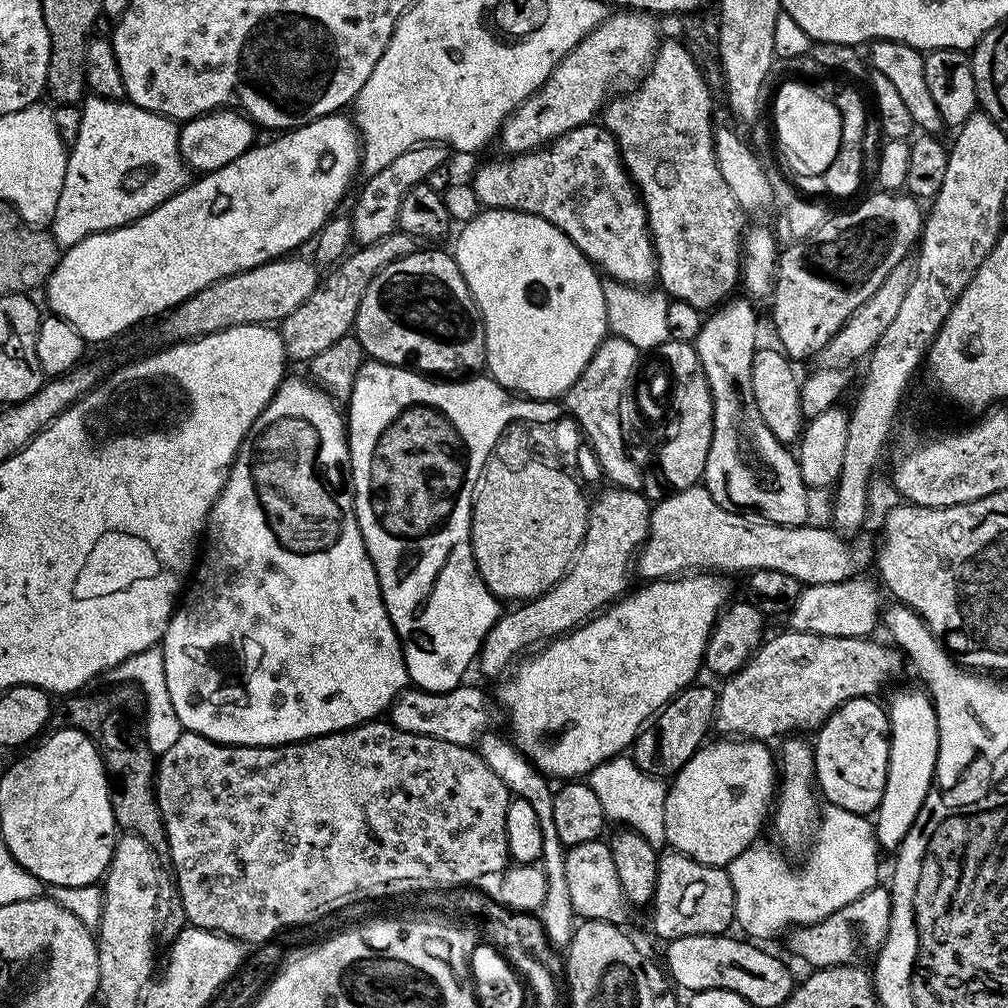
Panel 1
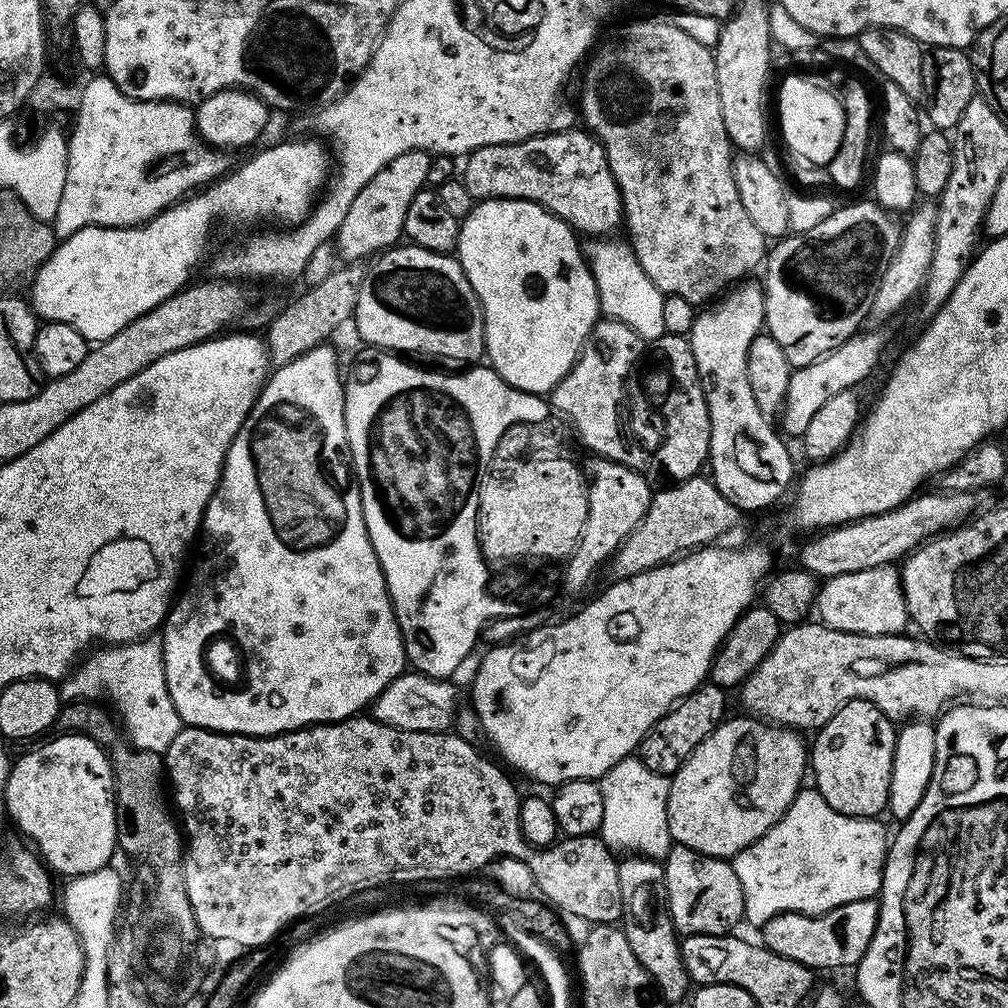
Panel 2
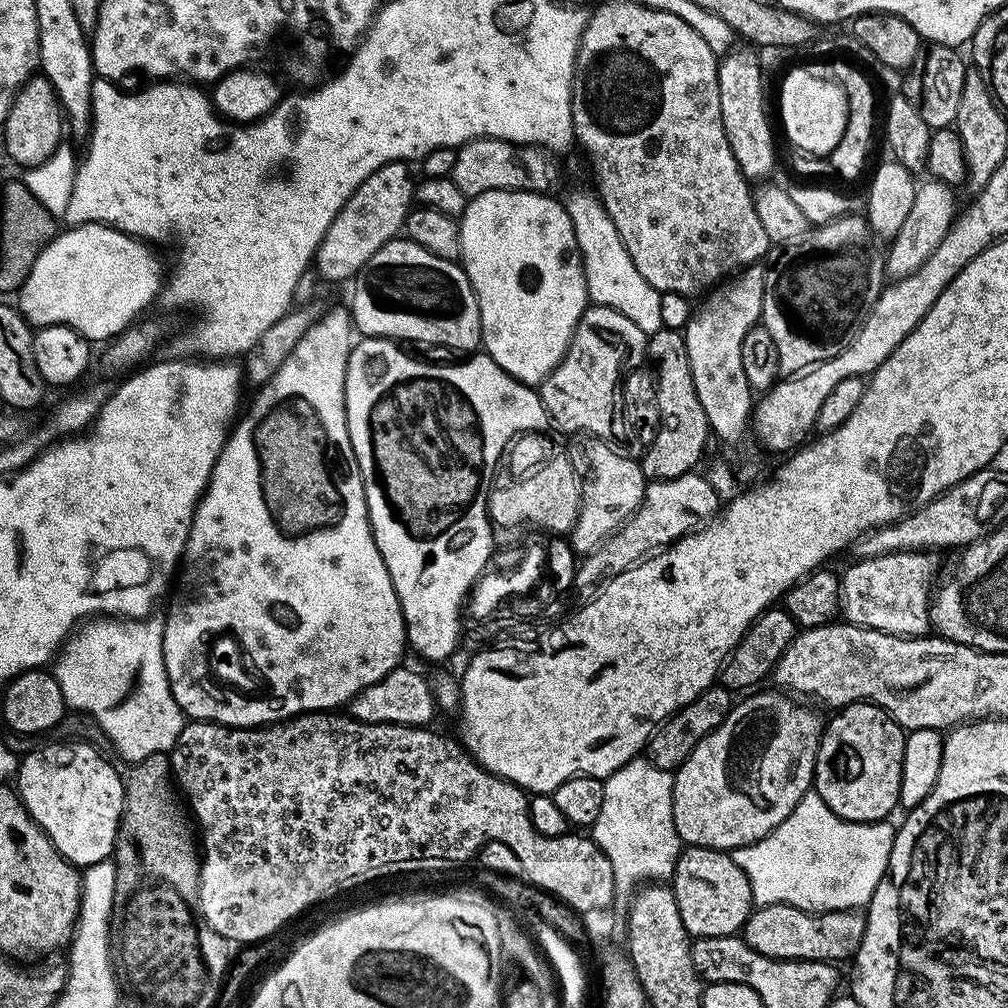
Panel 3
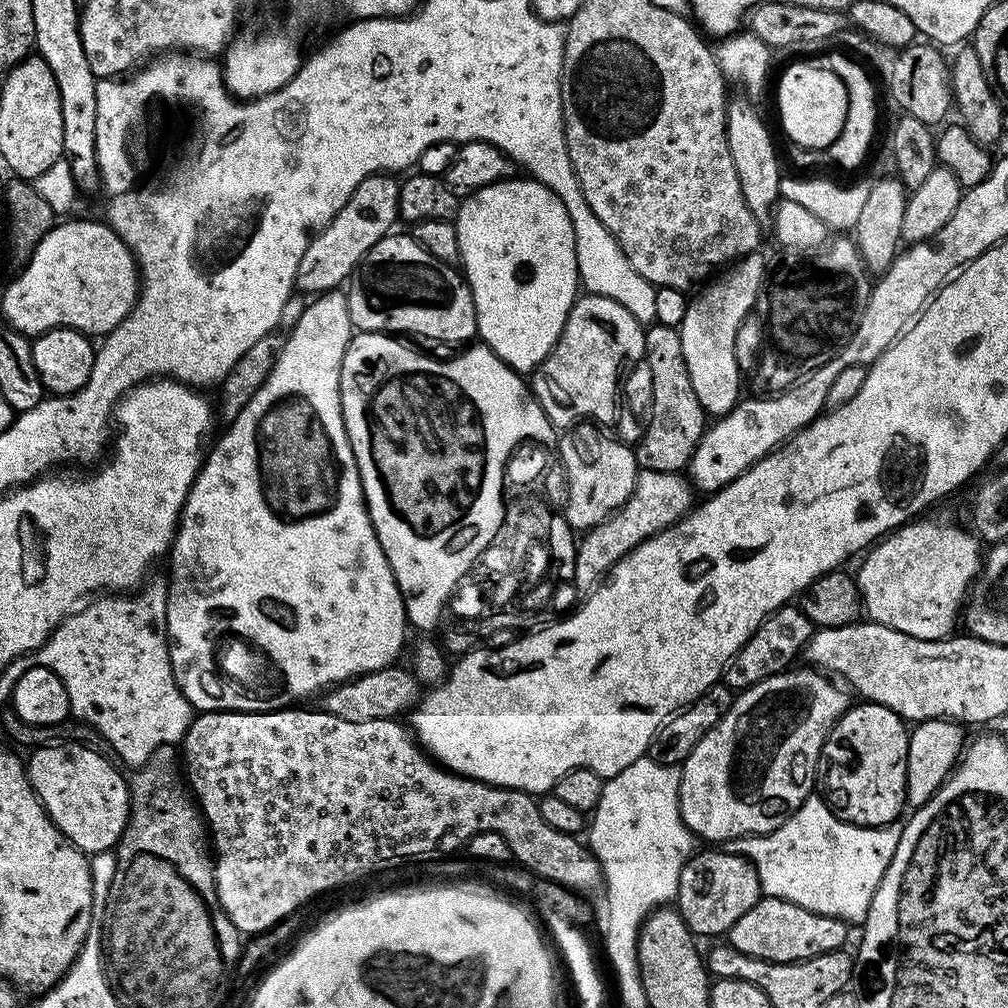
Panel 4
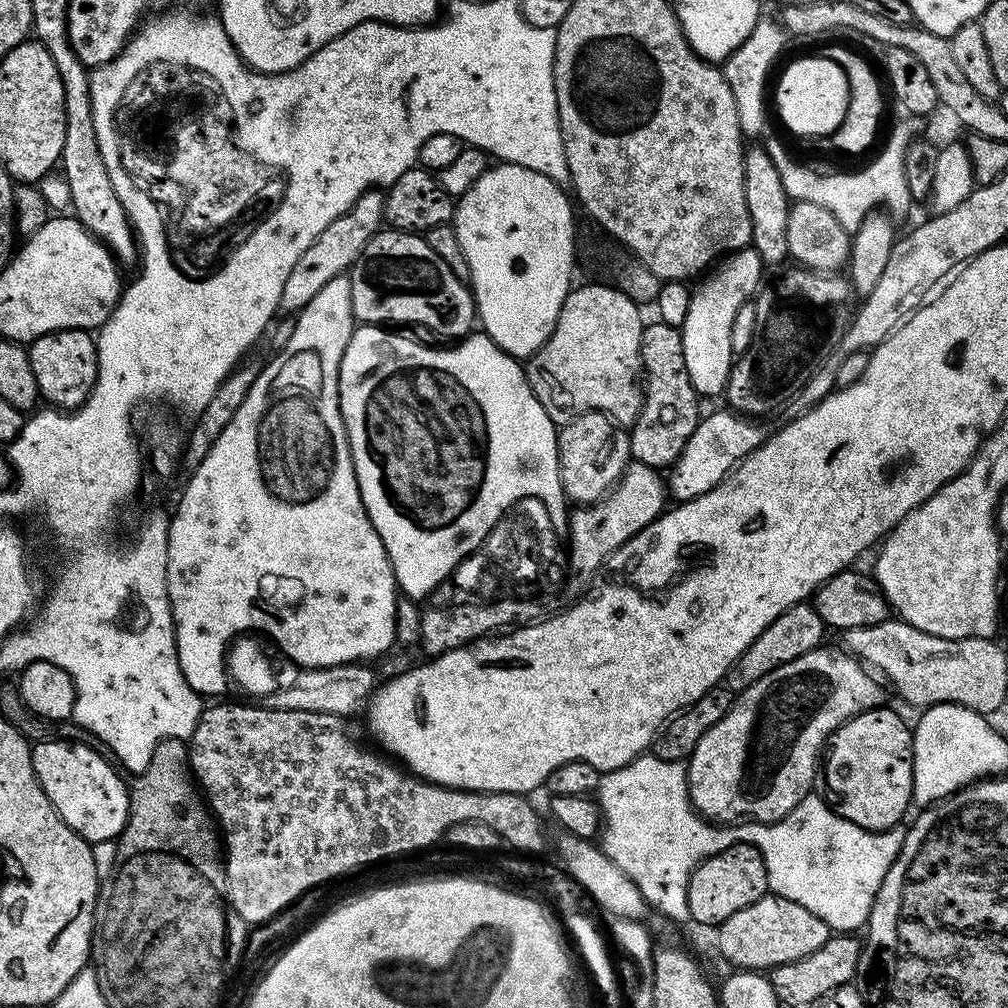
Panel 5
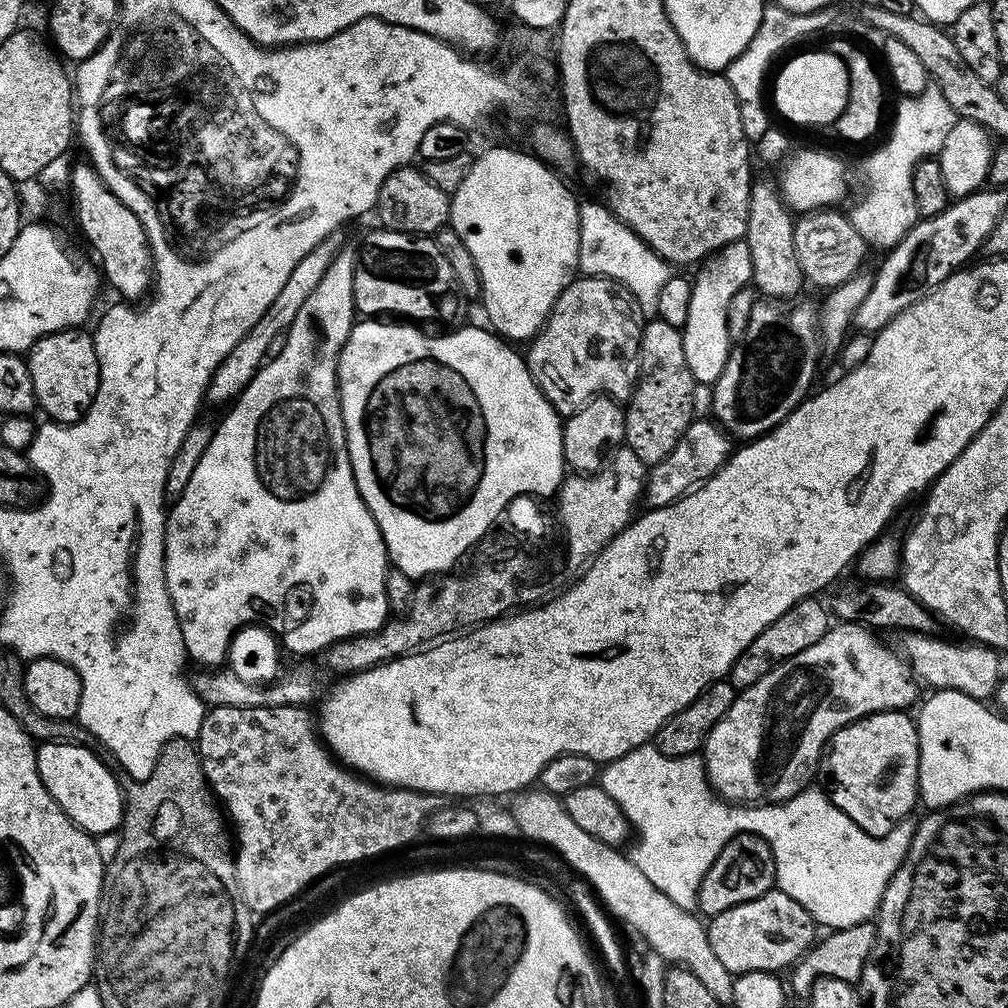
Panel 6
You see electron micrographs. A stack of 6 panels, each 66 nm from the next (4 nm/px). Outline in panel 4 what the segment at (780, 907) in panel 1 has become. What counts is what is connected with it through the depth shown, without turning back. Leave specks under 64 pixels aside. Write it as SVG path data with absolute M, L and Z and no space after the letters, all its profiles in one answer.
M813 794L789 820L782 822L782 826L767 832L765 836L743 836L740 840L731 841L730 848L747 856L756 867L765 897L777 896L779 900L789 900L811 912L836 916L845 922L862 922L901 838L902 827L899 823L883 824L881 828L860 828L857 824L847 824L831 812L819 795Z

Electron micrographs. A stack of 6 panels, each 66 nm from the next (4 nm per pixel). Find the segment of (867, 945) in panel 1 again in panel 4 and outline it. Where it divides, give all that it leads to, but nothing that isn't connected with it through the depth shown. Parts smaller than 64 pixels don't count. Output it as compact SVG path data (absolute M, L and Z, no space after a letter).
M777 896L762 898L734 926L726 933L727 943L732 945L734 950L738 950L747 956L762 958L766 962L798 962L799 960L809 960L818 954L830 954L841 951L848 940L849 925L836 916L827 916L806 910L789 900L779 900Z

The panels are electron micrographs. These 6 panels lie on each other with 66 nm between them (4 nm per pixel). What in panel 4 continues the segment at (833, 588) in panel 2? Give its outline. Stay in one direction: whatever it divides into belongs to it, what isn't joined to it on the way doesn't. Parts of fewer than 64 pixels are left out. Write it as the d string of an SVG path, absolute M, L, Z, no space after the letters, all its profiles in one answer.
M916 518L889 532L875 546L867 549L864 565L854 572L863 611L874 624L890 626L902 634L923 640L946 640L957 631L966 597L982 567L982 541L975 531L944 520Z

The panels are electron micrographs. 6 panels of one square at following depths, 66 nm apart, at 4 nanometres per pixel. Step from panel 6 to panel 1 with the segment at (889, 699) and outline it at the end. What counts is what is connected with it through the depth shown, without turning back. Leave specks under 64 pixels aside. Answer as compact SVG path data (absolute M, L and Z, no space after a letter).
M716 739L720 740L705 743L671 777L664 793L664 839L669 849L698 862L727 866L757 843L756 835L773 811L778 760L765 741Z

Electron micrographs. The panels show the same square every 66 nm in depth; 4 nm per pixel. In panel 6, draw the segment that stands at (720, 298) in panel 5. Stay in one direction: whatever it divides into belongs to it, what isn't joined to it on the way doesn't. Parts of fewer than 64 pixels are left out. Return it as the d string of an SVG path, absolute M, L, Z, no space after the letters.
M736 240L724 248L712 253L699 265L700 273L692 280L690 300L690 318L686 318L684 327L684 353L686 366L690 366L690 374L697 385L711 386L715 384L718 374L722 374L722 366L726 366L726 358L730 351L728 338L728 311L730 298L738 294L738 290L752 284L752 263L750 262L750 246L743 240Z

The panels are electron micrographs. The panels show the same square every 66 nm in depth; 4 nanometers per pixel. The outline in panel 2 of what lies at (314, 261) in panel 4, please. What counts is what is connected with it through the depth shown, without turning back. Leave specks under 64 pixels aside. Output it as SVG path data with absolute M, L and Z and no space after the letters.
M415 148L394 158L394 162L382 166L382 170L378 170L378 174L374 174L374 178L370 178L362 190L358 190L358 198L354 198L334 237L334 245L341 261L367 261L393 247L403 237L406 209L410 207L414 194L418 194L428 184L431 161L429 153L422 148Z

